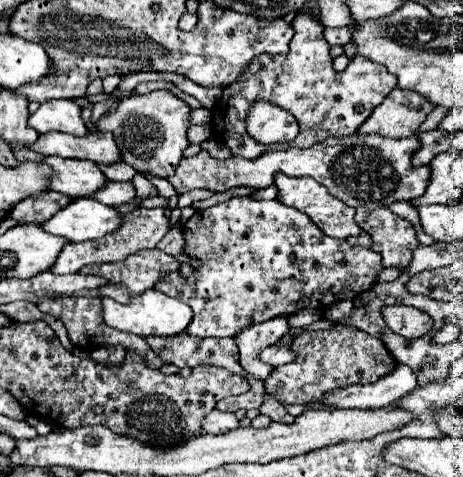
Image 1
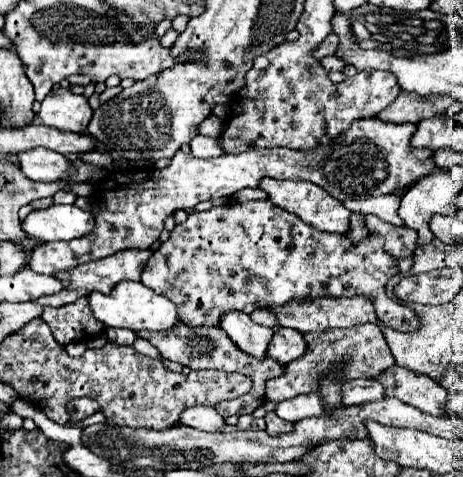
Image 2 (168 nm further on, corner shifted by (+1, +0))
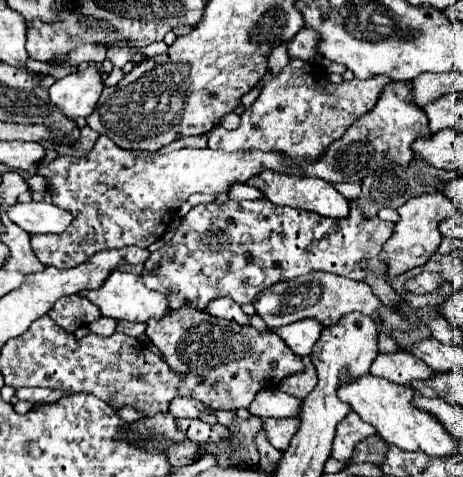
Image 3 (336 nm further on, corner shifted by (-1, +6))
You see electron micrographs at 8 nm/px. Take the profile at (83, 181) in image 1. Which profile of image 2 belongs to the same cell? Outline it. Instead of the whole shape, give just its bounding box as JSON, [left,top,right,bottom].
[17,148,75,184]

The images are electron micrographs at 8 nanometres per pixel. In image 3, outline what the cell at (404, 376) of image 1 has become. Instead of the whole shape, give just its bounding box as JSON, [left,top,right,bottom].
[247,388,301,418]

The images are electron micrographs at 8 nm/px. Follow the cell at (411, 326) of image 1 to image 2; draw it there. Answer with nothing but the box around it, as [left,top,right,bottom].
[141,200,421,332]

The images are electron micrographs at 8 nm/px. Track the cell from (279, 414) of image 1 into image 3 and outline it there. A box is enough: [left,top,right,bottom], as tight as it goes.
[263,418,299,452]

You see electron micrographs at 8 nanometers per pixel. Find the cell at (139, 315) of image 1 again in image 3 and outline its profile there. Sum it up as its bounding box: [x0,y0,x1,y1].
[79,270,169,322]

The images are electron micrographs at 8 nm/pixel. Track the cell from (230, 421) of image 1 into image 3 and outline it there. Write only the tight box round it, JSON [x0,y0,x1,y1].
[169,398,209,418]

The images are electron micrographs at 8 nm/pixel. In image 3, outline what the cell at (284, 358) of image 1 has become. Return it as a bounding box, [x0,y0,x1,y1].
[275,320,323,356]

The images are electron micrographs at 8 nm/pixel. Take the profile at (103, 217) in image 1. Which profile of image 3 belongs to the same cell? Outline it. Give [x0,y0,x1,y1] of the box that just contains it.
[7,202,71,234]

